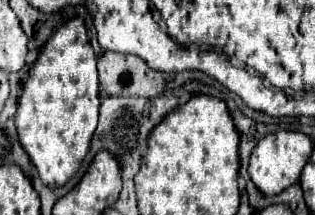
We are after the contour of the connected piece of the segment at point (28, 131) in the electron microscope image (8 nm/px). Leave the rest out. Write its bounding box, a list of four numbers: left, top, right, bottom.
[16,17,98,187]

